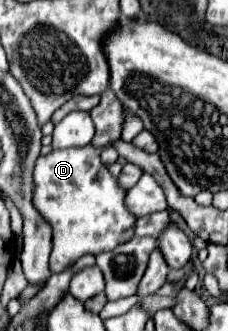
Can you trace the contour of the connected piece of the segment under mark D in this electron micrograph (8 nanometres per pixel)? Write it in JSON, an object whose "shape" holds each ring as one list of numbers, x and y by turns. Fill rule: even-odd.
{"shape":[[89,146,83,148,65,148,65,150,51,150,47,156,39,156,33,168,33,204,37,206,37,212,51,224,53,230,53,250,49,268,51,272,59,274,65,268,69,268,73,262,77,262,85,254,101,254,107,250,117,248,119,244,125,244,135,234,135,222,137,216,131,214,125,206,125,194,127,190,119,186,119,180,113,178,107,170,107,166,99,158,101,150]]}

